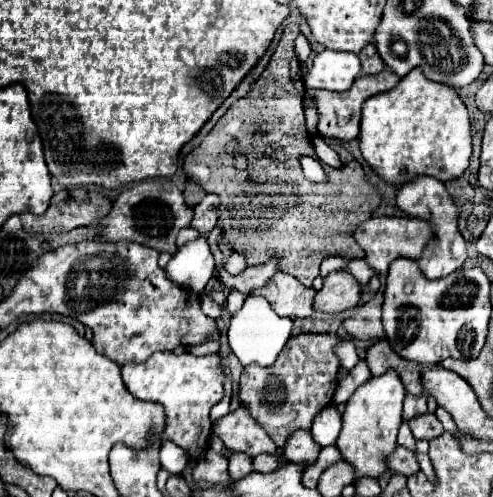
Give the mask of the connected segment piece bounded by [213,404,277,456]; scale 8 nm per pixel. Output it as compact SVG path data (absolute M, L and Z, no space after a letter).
M239 404L237 410L229 412L219 422L215 422L213 432L233 452L245 452L249 456L257 456L257 454L263 454L263 452L271 454L271 452L277 450L271 436L251 416L251 412L245 404Z

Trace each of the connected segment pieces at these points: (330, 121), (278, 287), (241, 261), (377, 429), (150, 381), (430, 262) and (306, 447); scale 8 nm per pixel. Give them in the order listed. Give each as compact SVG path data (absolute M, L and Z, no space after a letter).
M385 68L379 74L359 76L347 92L331 92L331 90L305 88L307 96L313 98L317 108L319 108L319 124L317 124L319 134L321 136L329 136L329 138L339 138L339 140L353 140L353 138L357 138L359 136L359 122L361 122L361 106L363 106L363 102L367 98L379 94L379 92L391 90L397 82L399 82L399 76Z
M277 272L271 282L267 282L263 288L257 288L253 294L265 296L279 316L305 318L313 312L313 298L317 292L315 288L303 286L295 276Z
M233 252L229 256L229 260L225 262L225 270L229 274L241 274L245 268L247 268L247 258L243 254L239 254L239 252Z
M387 370L381 376L371 376L361 384L345 404L343 428L337 438L337 446L343 452L343 460L355 466L359 476L379 478L387 466L383 466L383 456L391 454L397 446L397 430L403 422L403 398L405 388L395 370Z
M161 350L155 352L143 364L121 366L121 376L133 396L137 396L139 400L151 400L165 406L167 430L163 434L163 440L169 438L177 446L181 446L191 458L199 458L209 446L211 436L209 410L223 398L223 382L227 378L223 362L225 360L219 352L207 356L193 356L185 352L177 356L173 352Z
M415 176L409 182L397 186L397 206L415 218L429 220L435 228L435 240L425 248L423 256L417 260L421 272L427 278L443 278L463 266L463 262L467 260L467 248L465 248L463 236L457 230L456 219L458 219L459 210L455 208L441 180L431 178L431 176Z
M295 430L283 444L283 448L279 448L279 452L289 460L289 462L297 462L297 464L313 464L317 460L321 446L313 442L311 434L307 430Z

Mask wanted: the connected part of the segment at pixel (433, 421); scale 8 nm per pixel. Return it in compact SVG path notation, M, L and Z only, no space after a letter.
M427 412L427 414L421 414L421 416L415 416L413 420L407 422L413 436L415 438L425 438L425 440L431 440L435 436L439 436L439 432L443 432L443 426L439 424L437 416Z

